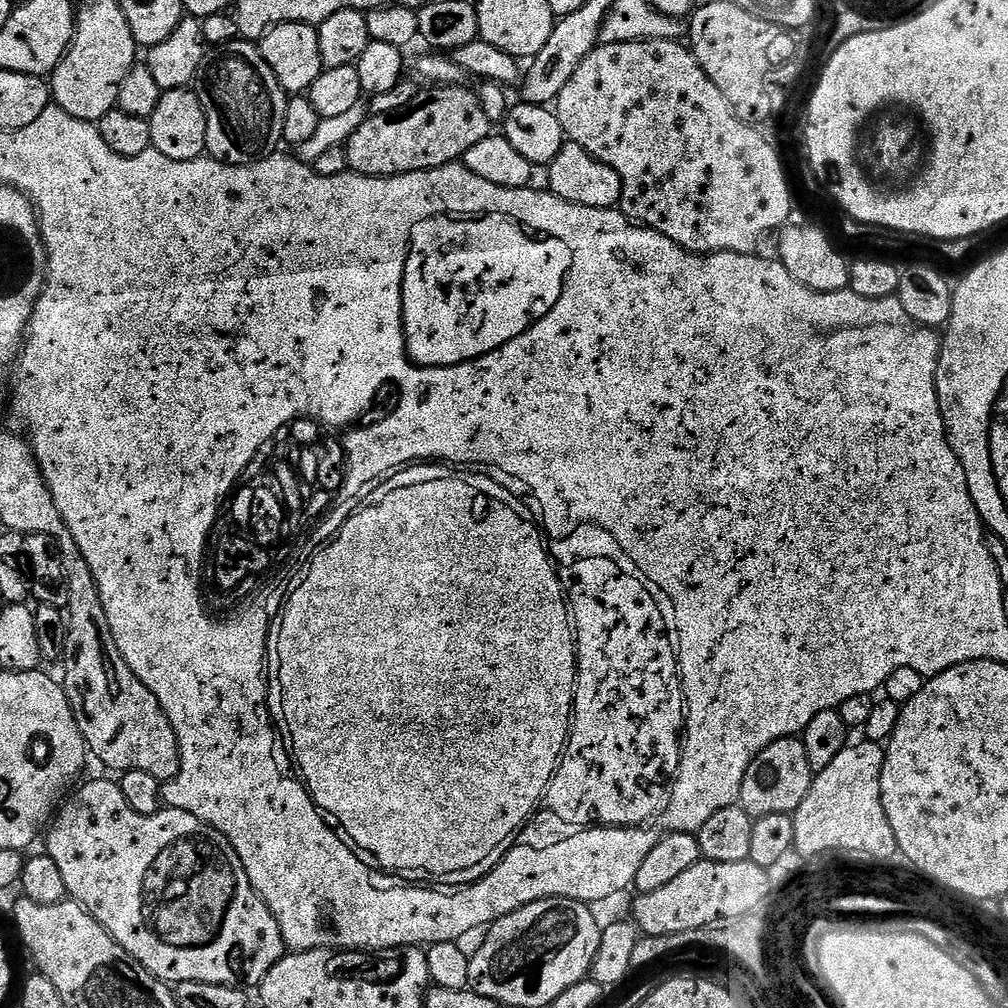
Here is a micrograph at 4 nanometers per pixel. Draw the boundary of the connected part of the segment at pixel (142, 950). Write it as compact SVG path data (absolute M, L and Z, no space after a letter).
M115 779L92 780L89 784L83 784L81 783L61 803L46 832L46 837L48 836L46 854L50 858L54 858L54 863L58 865L62 879L66 882L69 897L81 904L116 939L118 946L122 946L122 950L126 950L126 954L133 956L151 976L157 976L169 986L175 986L182 982L210 982L211 984L233 986L260 985L268 971L286 955L284 939L282 930L278 930L278 922L274 918L274 914L270 914L266 902L262 902L262 898L254 890L254 886L242 866L242 858L238 858L234 846L230 846L228 839L206 822L194 818L194 814L186 814L186 810L165 806L149 816L138 814L138 810L132 809L130 802L126 802L120 785Z

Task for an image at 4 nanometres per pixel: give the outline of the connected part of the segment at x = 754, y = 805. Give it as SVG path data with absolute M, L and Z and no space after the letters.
M787 736L778 742L768 744L766 750L750 762L750 770L746 770L746 778L742 778L742 790L738 794L738 803L746 814L753 818L766 814L786 814L792 816L802 806L802 798L812 785L813 772L810 761L806 758L806 746L803 739Z

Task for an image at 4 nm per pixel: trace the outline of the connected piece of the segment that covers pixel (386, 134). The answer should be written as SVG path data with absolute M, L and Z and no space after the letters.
M428 86L417 91L409 105L393 113L369 115L349 137L348 166L359 176L401 176L411 172L425 172L431 168L441 168L447 164L463 161L466 150L482 142L482 138L493 135L494 123L483 113L477 93L468 86Z

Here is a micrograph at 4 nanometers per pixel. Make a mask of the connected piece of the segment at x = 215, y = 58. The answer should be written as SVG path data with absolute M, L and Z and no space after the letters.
M243 38L217 44L205 55L202 66L194 81L194 91L200 96L202 110L206 110L206 142L207 155L213 160L221 160L224 164L253 164L271 156L281 147L284 135L282 122L286 118L286 106L289 93L274 78L274 70L266 66L266 58L262 58L259 47Z

